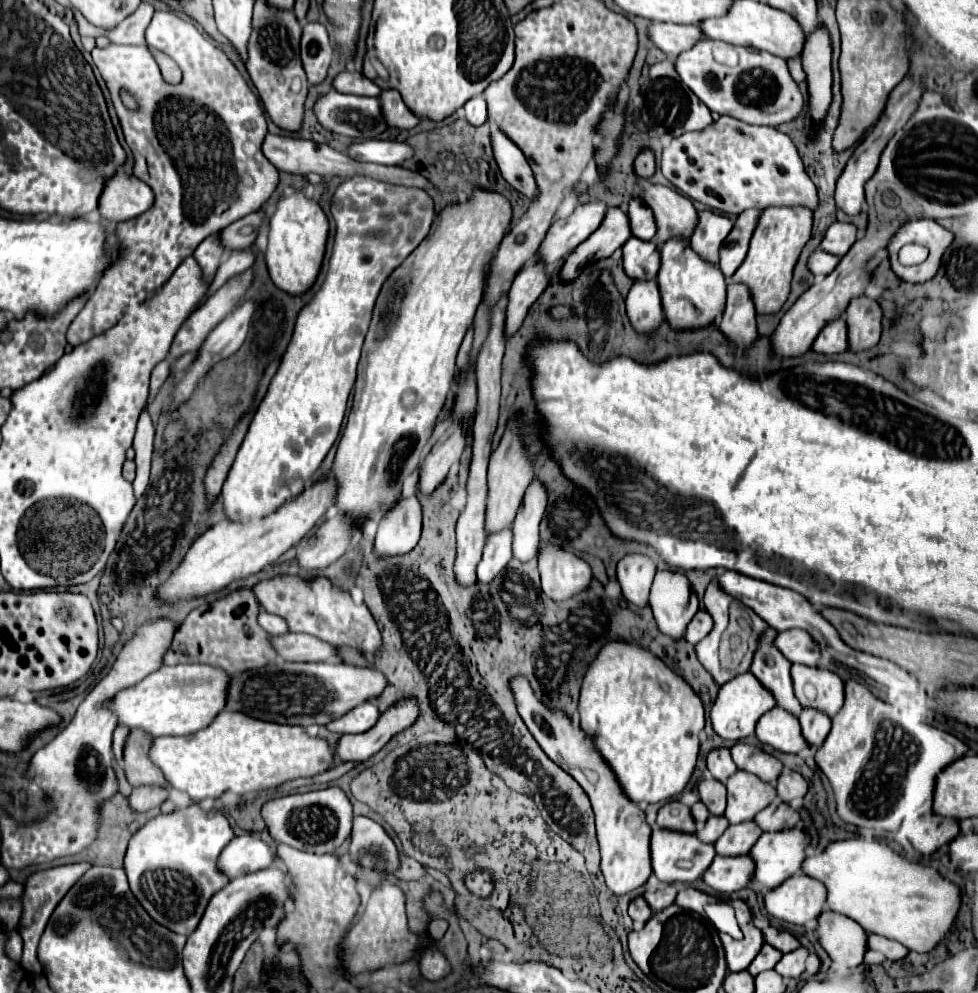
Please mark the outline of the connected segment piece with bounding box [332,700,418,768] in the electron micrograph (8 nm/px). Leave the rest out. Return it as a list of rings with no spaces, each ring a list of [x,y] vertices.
[[[404,700],[388,708],[380,720],[362,734],[346,734],[338,740],[332,768],[340,762],[364,762],[376,754],[392,736],[408,728],[418,716],[418,706],[414,700]]]

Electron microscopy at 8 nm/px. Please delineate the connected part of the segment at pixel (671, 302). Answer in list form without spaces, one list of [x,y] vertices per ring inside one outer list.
[[[684,236],[668,238],[660,246],[660,270],[658,270],[658,288],[662,294],[664,316],[670,326],[678,330],[684,328],[700,328],[718,318],[726,302],[726,282],[720,268],[704,260],[696,250],[692,250],[690,242]]]

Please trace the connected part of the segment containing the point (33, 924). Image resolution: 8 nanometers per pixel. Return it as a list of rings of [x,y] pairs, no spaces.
[[[80,862],[80,864],[66,864],[66,866],[58,866],[58,868],[50,868],[50,870],[40,870],[34,872],[24,888],[24,896],[22,896],[22,920],[20,920],[20,936],[24,940],[24,954],[22,954],[22,968],[26,972],[30,972],[32,976],[38,976],[42,972],[40,960],[38,960],[38,942],[40,936],[48,924],[50,914],[54,912],[54,908],[58,906],[58,902],[64,898],[64,894],[76,884],[76,880],[90,868],[90,864]]]

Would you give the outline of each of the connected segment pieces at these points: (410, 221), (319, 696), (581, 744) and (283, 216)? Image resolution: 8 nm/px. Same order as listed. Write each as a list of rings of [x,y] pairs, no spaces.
[[[352,176],[334,190],[332,218],[336,222],[336,236],[326,278],[312,300],[300,310],[278,372],[274,374],[264,400],[250,422],[244,442],[222,486],[220,498],[224,516],[230,522],[264,518],[286,502],[298,498],[306,486],[312,484],[312,476],[340,434],[346,402],[356,380],[360,350],[380,288],[388,280],[388,274],[392,274],[392,270],[396,270],[396,266],[400,266],[400,262],[404,262],[404,258],[408,258],[408,254],[412,254],[412,250],[416,250],[416,246],[428,236],[436,212],[432,198],[420,188],[394,186],[368,176]]]
[[[278,658],[268,666],[230,676],[226,710],[276,724],[328,724],[356,704],[376,698],[384,686],[386,678],[374,668],[354,668],[342,662],[300,664]]]
[[[524,678],[512,680],[512,690],[516,696],[518,712],[540,744],[540,748],[548,754],[550,760],[560,764],[562,770],[566,770],[590,796],[594,814],[596,814],[596,830],[598,830],[598,844],[600,844],[600,870],[604,876],[606,886],[612,890],[612,894],[622,896],[630,894],[632,890],[646,884],[646,880],[652,874],[650,868],[650,828],[646,824],[644,812],[632,804],[616,784],[616,778],[612,770],[604,764],[600,754],[592,748],[592,742],[588,742],[588,736],[574,728],[572,722],[566,718],[566,714],[550,712],[542,702],[536,700],[530,684]]]
[[[294,190],[290,196],[282,194],[274,204],[274,212],[270,216],[270,232],[266,248],[266,264],[274,284],[294,296],[308,290],[318,276],[324,258],[326,238],[328,238],[328,218],[322,212],[320,204],[308,198],[302,190]]]

